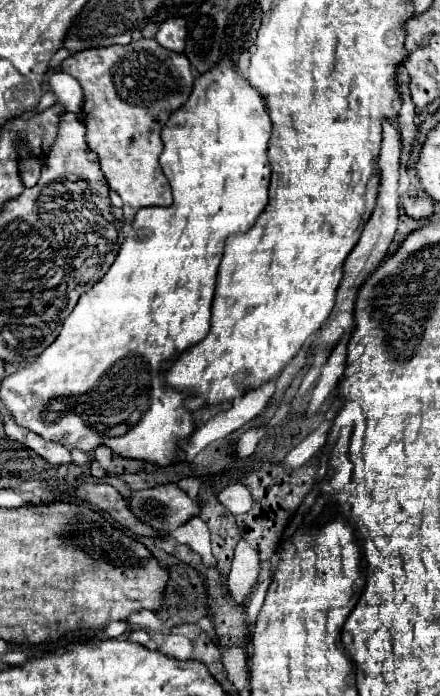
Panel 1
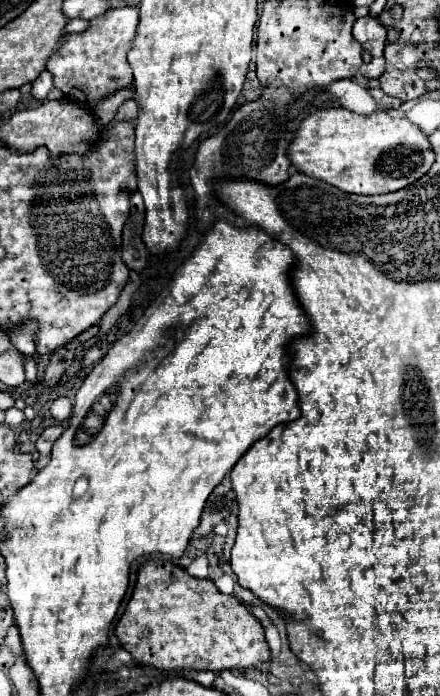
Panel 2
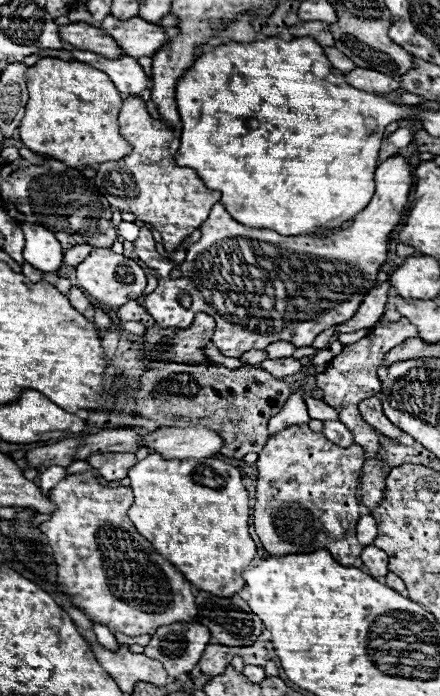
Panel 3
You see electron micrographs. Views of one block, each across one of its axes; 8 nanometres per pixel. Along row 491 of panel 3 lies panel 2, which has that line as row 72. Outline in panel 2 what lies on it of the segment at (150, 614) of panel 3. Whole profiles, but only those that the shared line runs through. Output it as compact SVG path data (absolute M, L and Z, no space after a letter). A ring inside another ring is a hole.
M136 6L110 8L110 12L90 20L90 26L84 32L62 36L58 50L52 52L46 64L46 70L54 76L54 86L60 88L64 96L82 100L86 108L92 108L106 94L128 86L132 82L132 72L126 54L132 48L138 20Z

